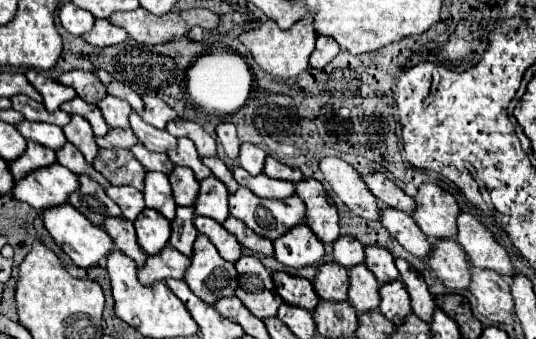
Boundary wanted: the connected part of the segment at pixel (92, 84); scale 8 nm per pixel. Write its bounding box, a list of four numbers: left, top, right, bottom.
[59,71,107,103]

